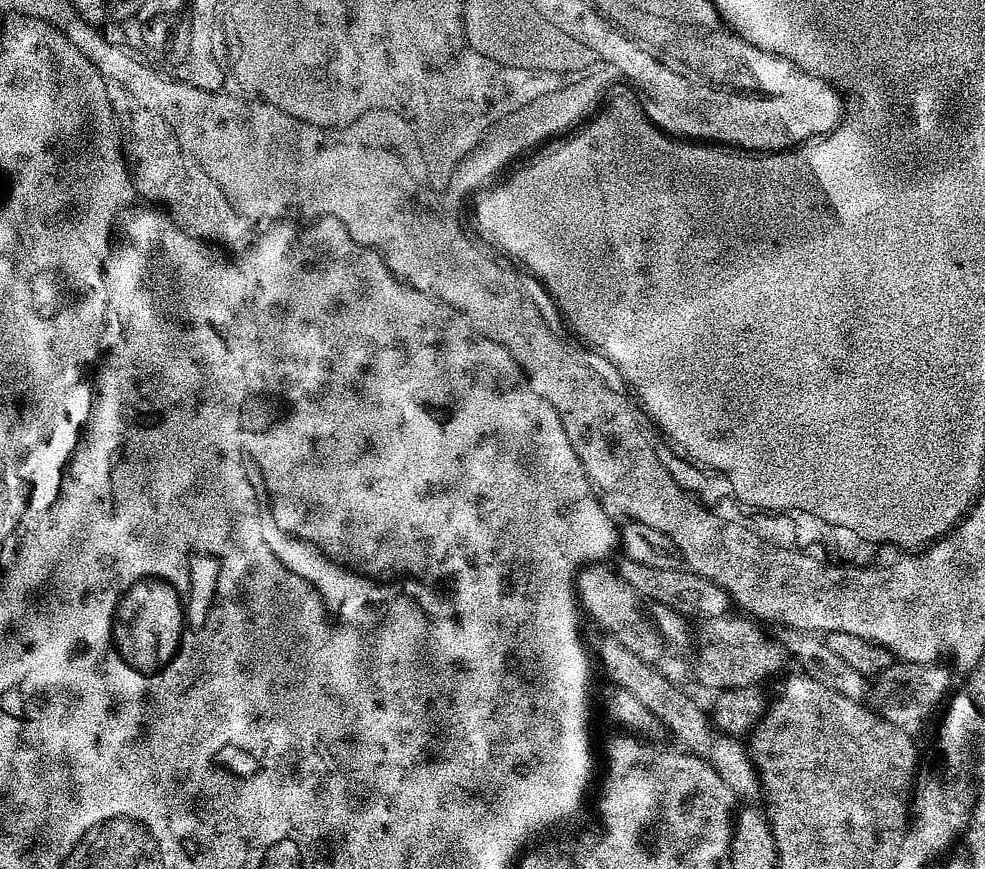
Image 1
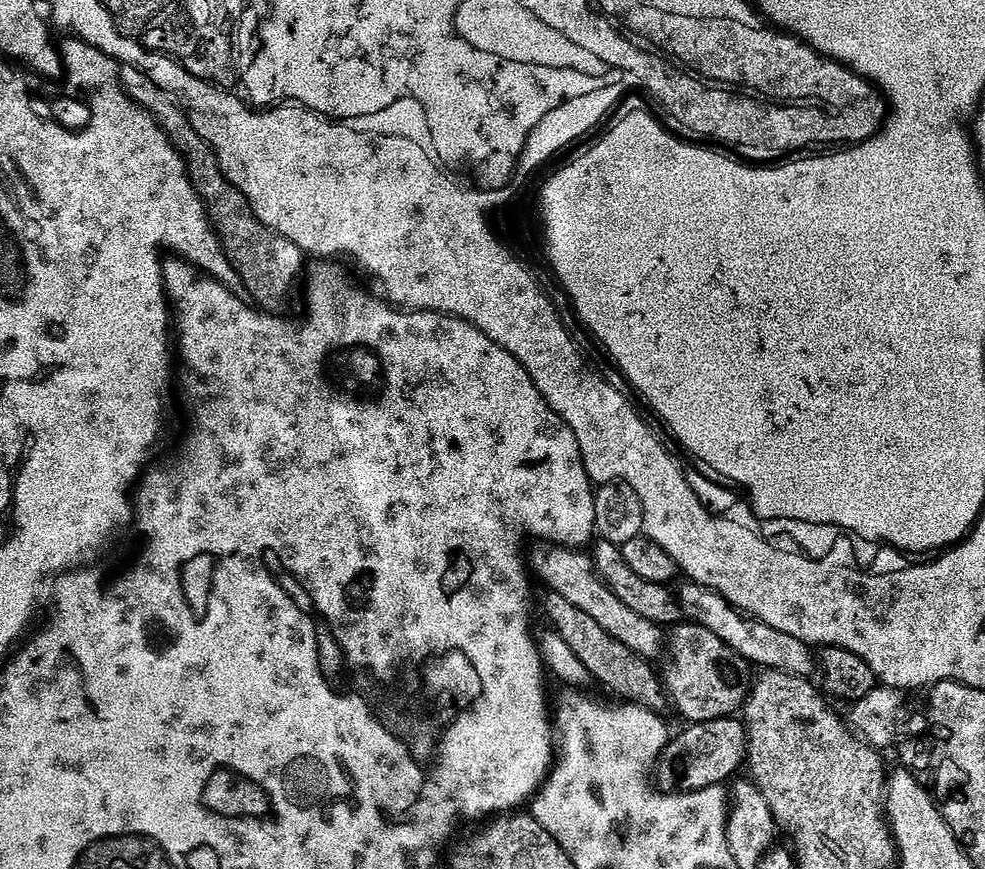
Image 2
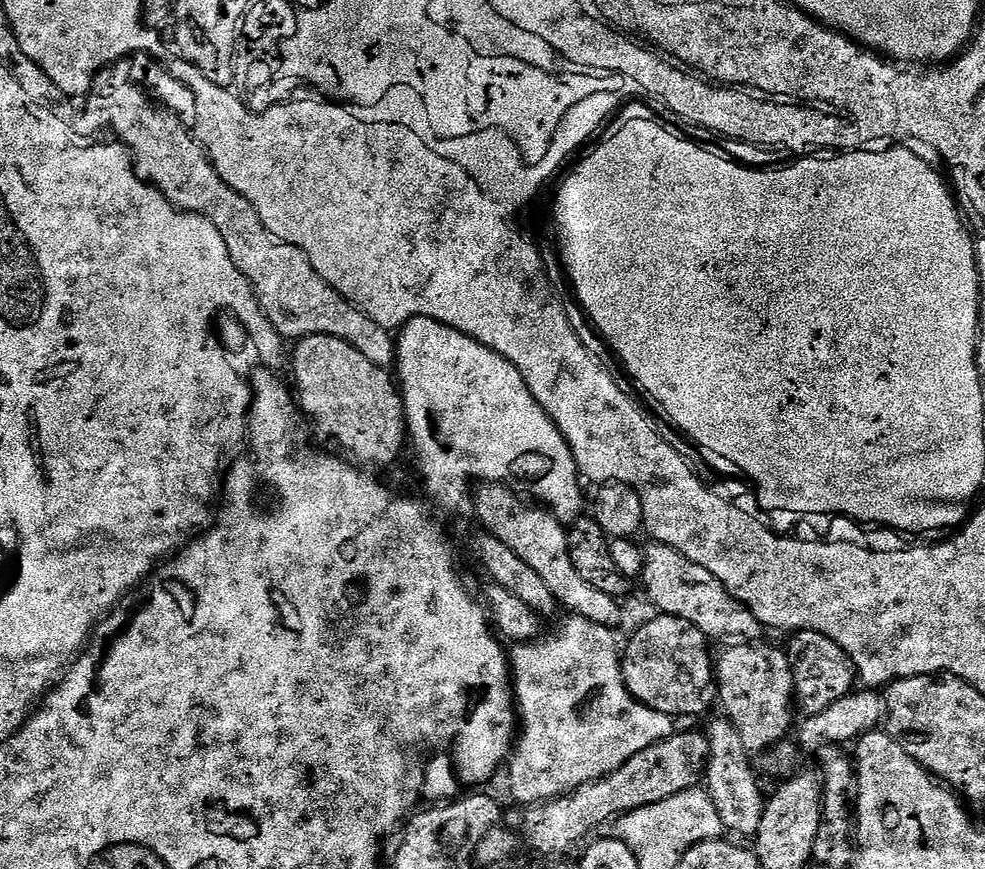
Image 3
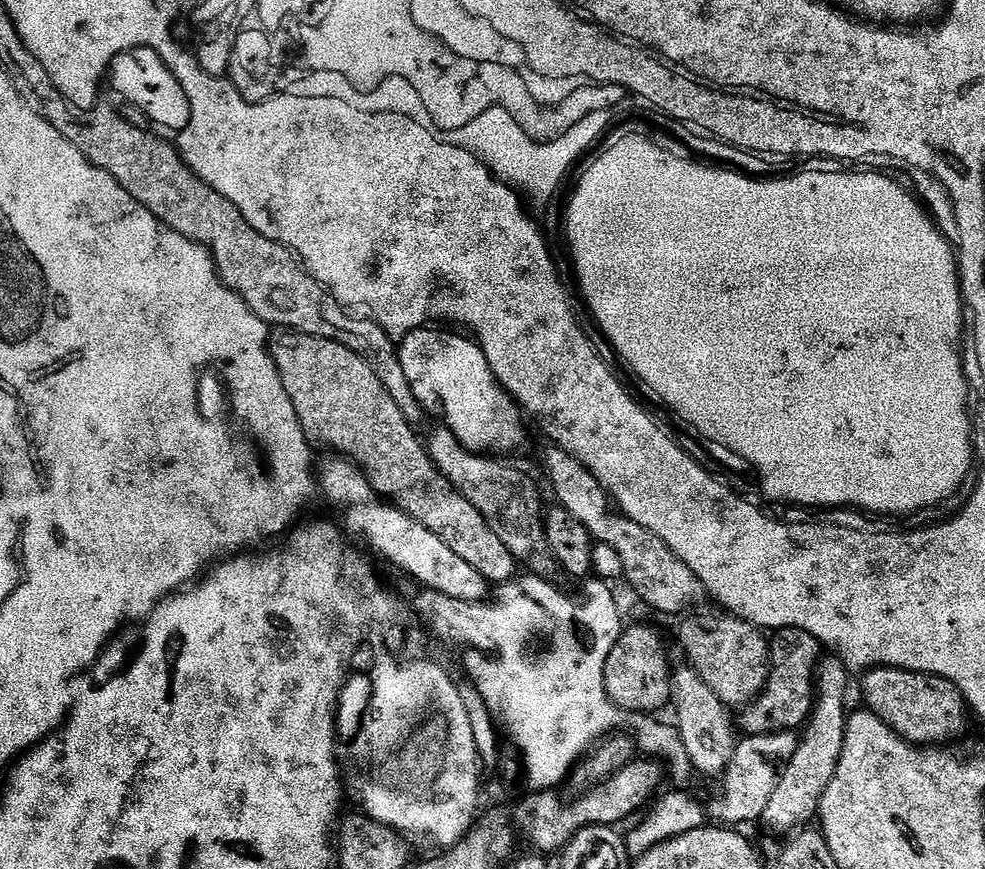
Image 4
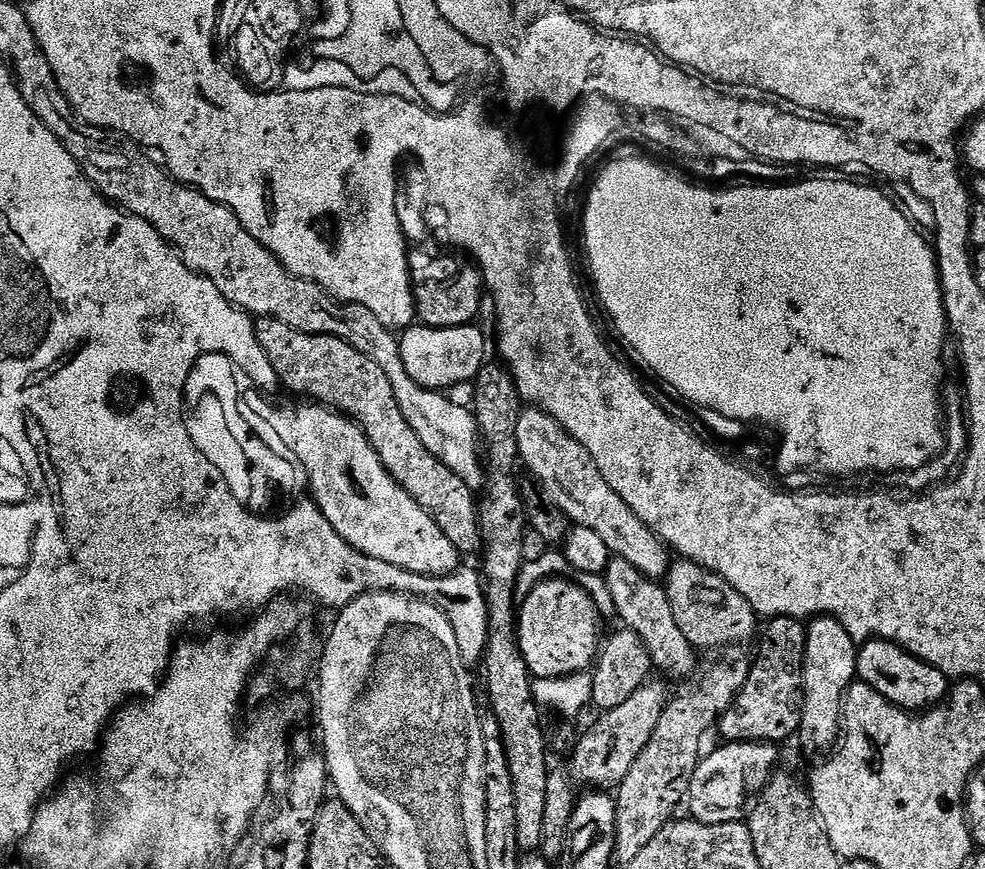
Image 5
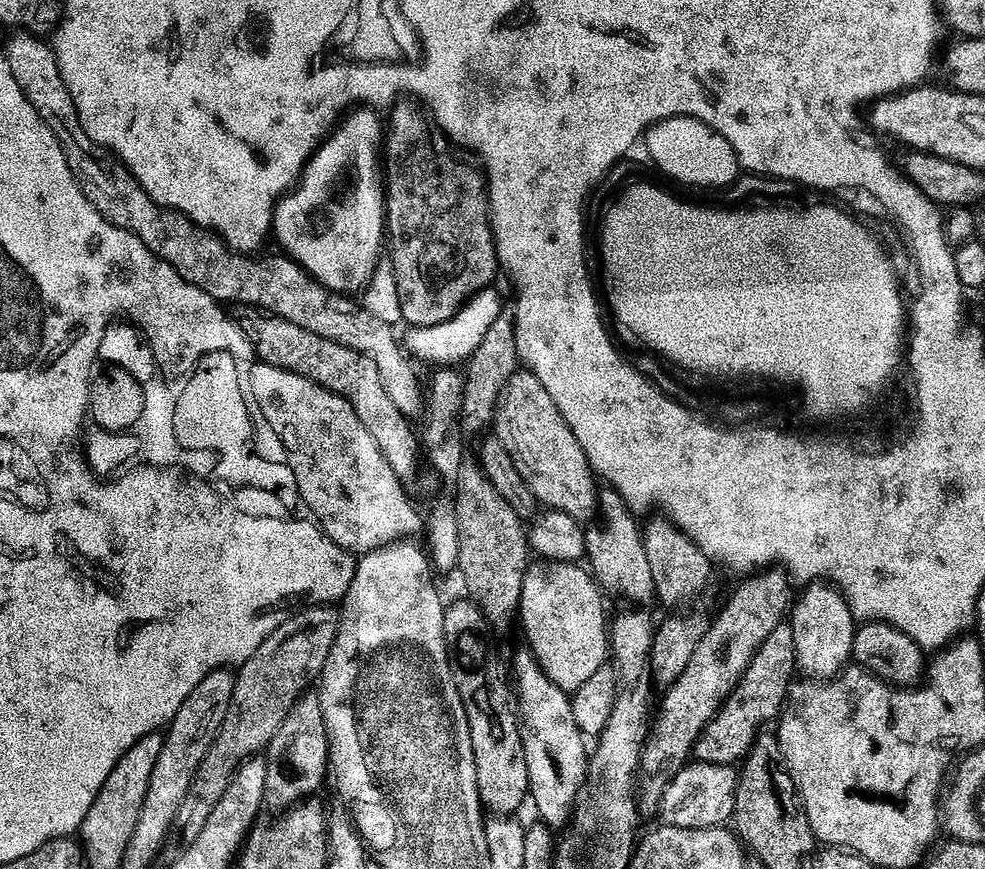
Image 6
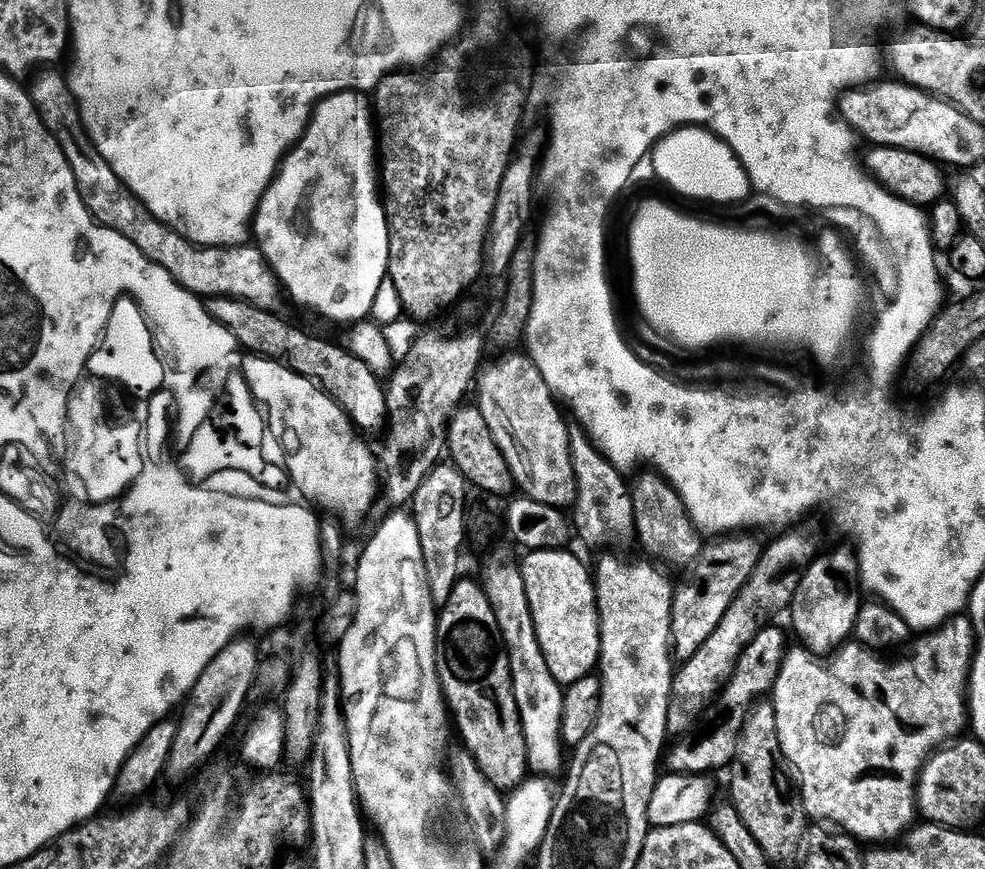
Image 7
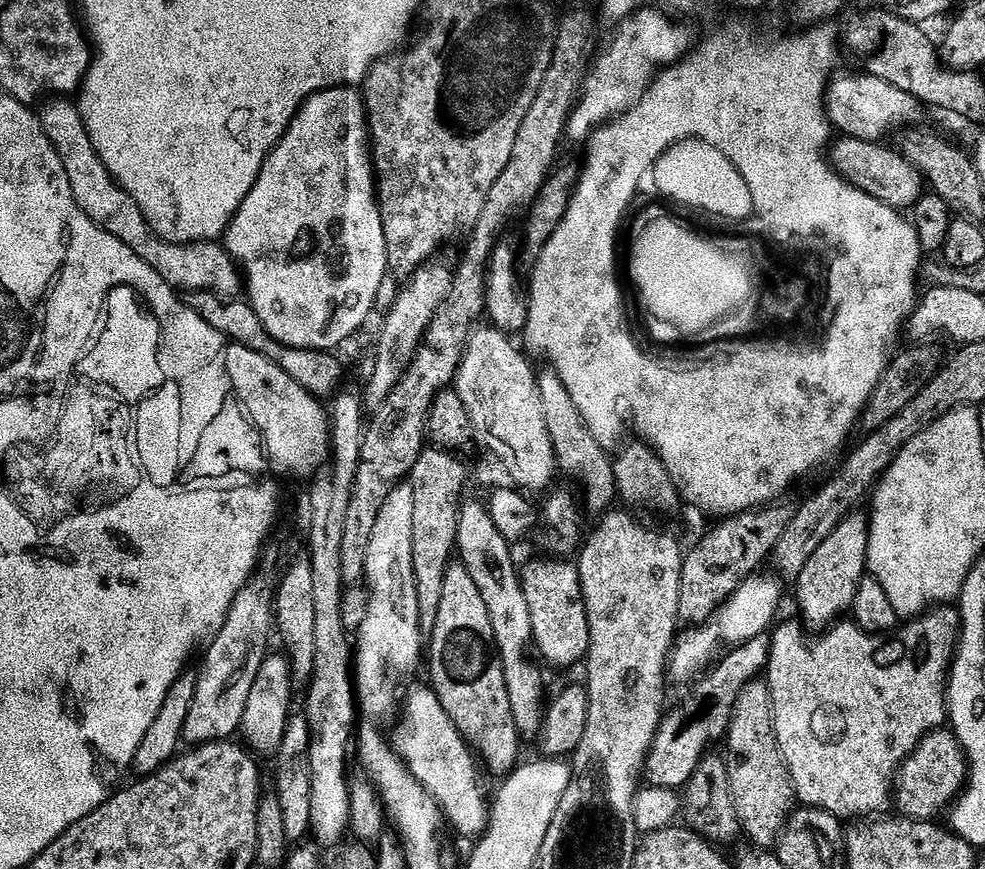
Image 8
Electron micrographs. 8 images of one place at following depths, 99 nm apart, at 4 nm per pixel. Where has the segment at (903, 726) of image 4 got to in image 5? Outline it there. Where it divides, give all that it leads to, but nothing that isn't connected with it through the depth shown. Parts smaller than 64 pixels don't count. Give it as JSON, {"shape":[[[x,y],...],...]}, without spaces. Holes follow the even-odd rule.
{"shape":[[[864,642],[859,645],[856,674],[859,683],[870,685],[895,708],[903,708],[913,714],[941,703],[950,691],[949,677],[887,642]]]}

